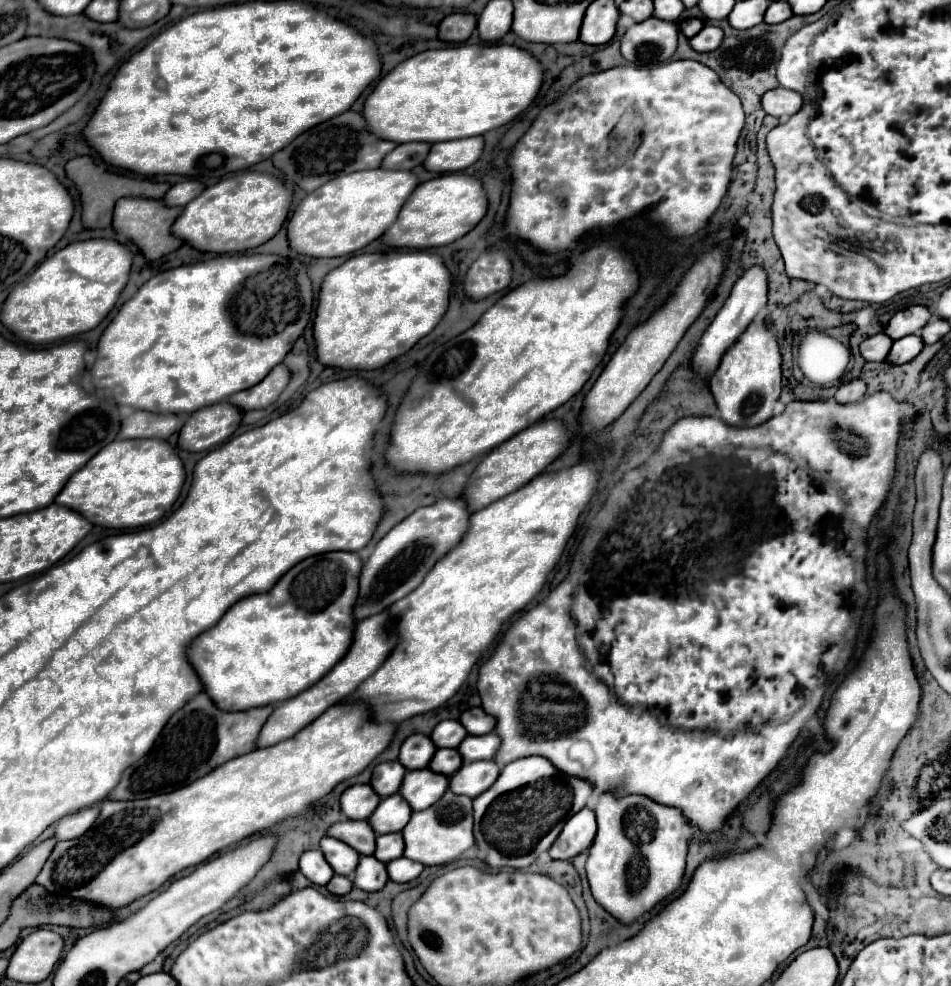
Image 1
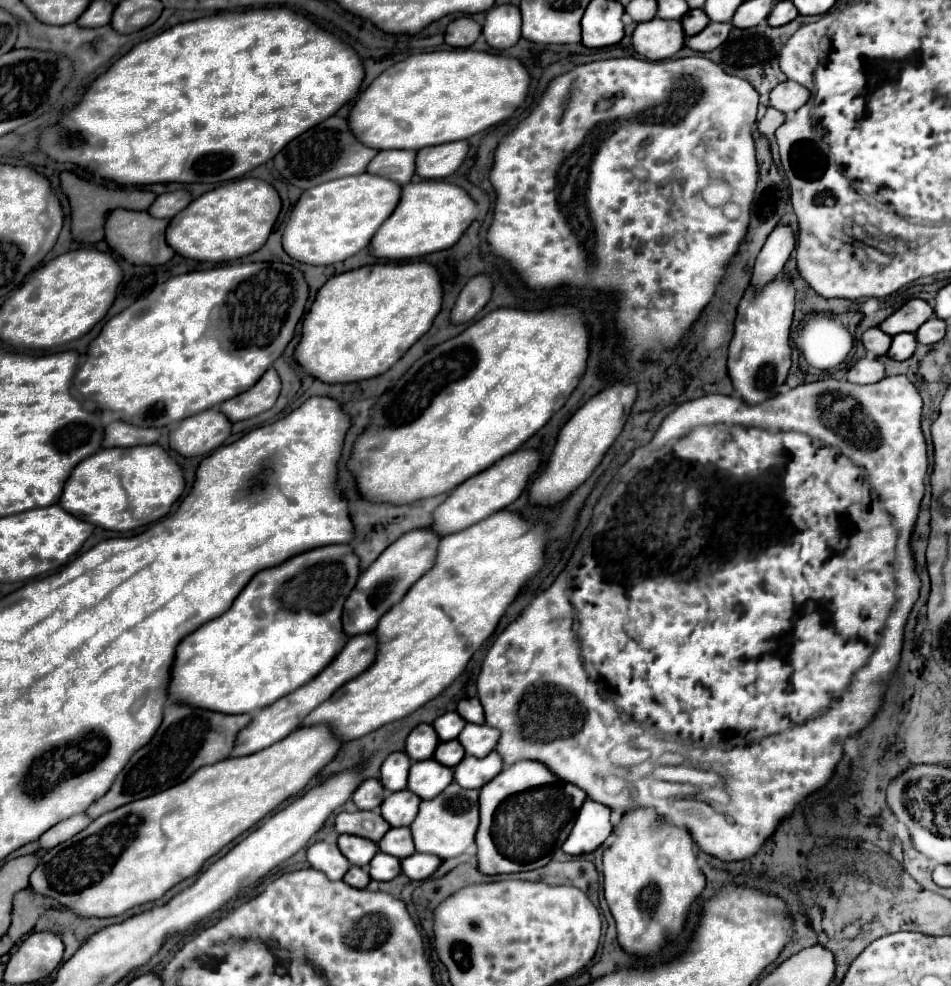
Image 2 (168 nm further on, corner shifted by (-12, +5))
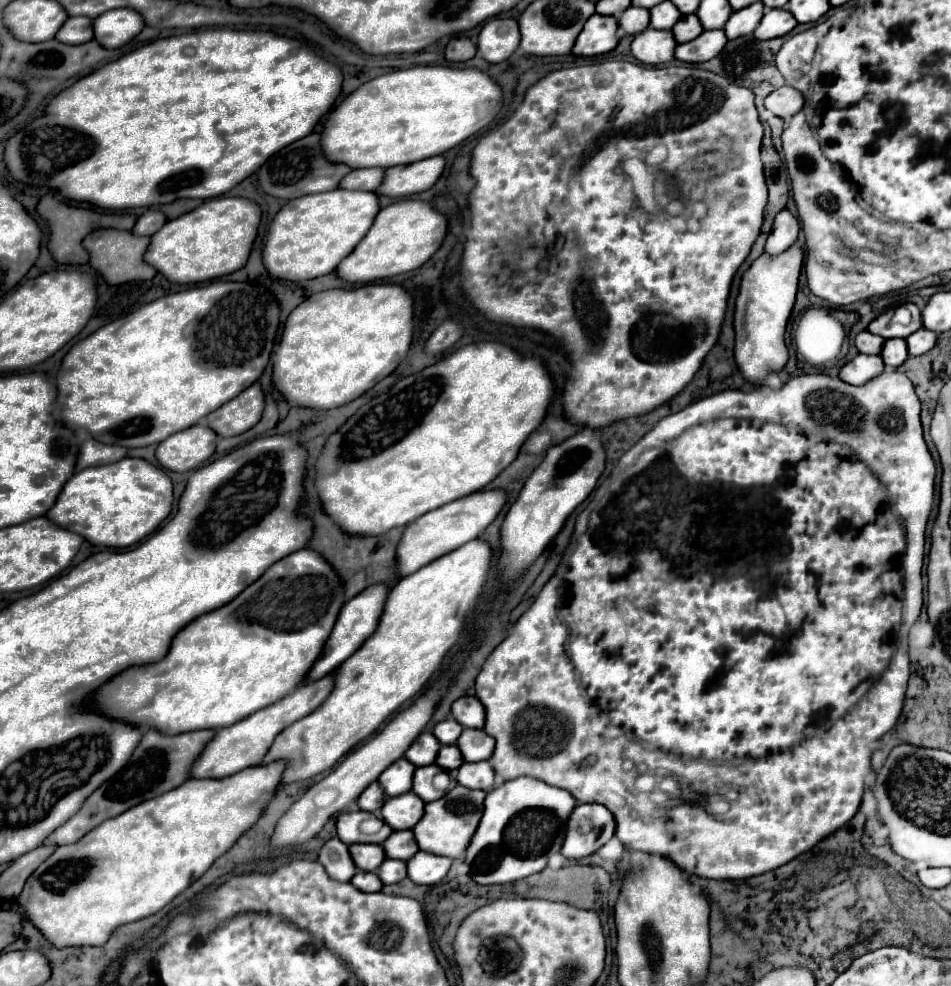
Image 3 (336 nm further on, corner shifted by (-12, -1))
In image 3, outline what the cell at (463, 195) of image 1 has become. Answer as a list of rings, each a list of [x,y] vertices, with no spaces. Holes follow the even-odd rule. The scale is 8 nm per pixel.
[[[412,199],[396,201],[380,209],[372,231],[368,231],[368,235],[356,245],[356,251],[352,251],[352,255],[348,255],[348,259],[336,267],[336,277],[346,283],[372,283],[414,271],[438,251],[446,235],[446,227],[446,217],[432,205]]]

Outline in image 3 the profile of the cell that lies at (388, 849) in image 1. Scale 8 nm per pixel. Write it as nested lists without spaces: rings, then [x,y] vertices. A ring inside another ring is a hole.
[[[394,831],[386,841],[384,841],[384,851],[386,857],[390,859],[402,859],[408,861],[412,855],[416,855],[420,849],[416,847],[416,839],[412,831]]]

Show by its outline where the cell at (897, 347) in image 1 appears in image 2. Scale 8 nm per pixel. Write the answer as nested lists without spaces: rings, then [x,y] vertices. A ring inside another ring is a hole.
[[[900,333],[900,335],[892,337],[892,347],[888,351],[888,357],[896,359],[896,361],[906,361],[914,355],[916,347],[918,347],[918,341],[916,341],[914,333]]]

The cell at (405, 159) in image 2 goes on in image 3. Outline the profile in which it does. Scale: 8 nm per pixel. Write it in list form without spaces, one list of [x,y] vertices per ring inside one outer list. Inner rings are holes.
[[[372,167],[372,169],[354,169],[342,181],[340,189],[358,189],[358,191],[374,191],[384,177],[386,169]]]

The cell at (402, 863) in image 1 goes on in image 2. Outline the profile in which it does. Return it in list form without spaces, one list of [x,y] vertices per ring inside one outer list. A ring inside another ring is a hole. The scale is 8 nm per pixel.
[[[414,853],[414,855],[406,857],[400,863],[402,863],[402,873],[404,875],[408,875],[414,881],[422,881],[422,879],[428,879],[438,869],[438,865],[442,863],[442,859],[436,857],[436,855]]]

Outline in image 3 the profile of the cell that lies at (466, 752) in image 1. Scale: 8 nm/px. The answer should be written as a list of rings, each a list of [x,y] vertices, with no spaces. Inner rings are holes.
[[[464,729],[456,741],[466,761],[484,761],[490,759],[494,751],[494,739],[478,729]]]

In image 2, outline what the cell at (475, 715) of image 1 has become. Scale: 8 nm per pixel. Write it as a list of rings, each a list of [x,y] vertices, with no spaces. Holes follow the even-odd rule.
[[[462,699],[458,703],[458,713],[468,723],[476,723],[476,725],[484,723],[484,707],[480,705],[480,699]]]

